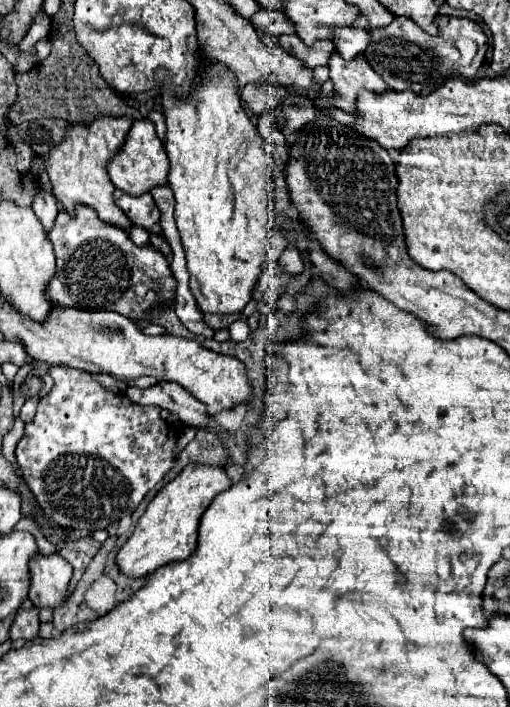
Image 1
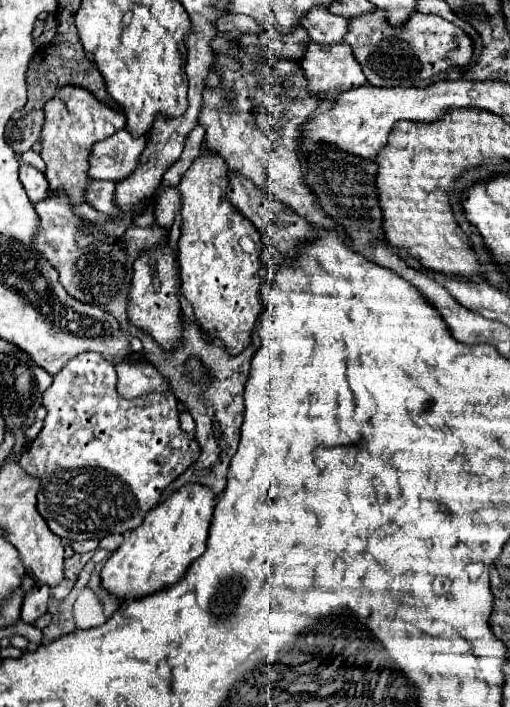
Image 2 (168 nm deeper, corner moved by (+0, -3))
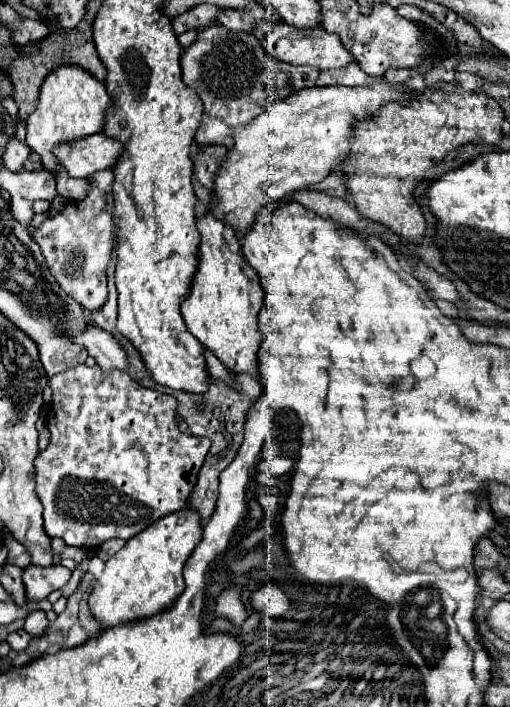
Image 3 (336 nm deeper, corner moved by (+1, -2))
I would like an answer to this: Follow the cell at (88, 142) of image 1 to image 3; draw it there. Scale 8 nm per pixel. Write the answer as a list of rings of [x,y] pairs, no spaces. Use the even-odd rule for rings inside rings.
[[[61,66],[45,78],[39,94],[39,104],[33,114],[27,116],[27,144],[41,156],[45,170],[57,172],[61,164],[53,154],[55,146],[103,132],[105,118],[111,106],[113,100],[107,94],[105,84],[97,84],[97,80],[93,80],[93,76],[89,76],[89,72],[85,72],[83,68]]]

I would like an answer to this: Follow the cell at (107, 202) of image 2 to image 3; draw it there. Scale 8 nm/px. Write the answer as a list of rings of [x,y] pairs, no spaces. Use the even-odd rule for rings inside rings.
[[[57,172],[55,178],[57,178],[57,192],[67,200],[81,200],[89,194],[89,188],[91,188],[89,180],[69,178],[65,172]]]

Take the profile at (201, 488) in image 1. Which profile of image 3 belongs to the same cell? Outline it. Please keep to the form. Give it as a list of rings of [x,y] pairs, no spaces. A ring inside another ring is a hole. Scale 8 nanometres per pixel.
[[[193,508],[167,514],[137,536],[129,538],[127,544],[105,562],[105,570],[89,594],[89,608],[93,616],[107,628],[121,622],[147,618],[169,608],[183,592],[181,570],[201,538],[201,514]]]

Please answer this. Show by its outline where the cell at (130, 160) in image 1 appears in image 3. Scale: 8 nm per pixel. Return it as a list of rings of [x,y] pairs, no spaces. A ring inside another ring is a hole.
[[[103,132],[55,148],[57,160],[73,178],[87,178],[95,172],[113,168],[123,152],[123,144]]]

